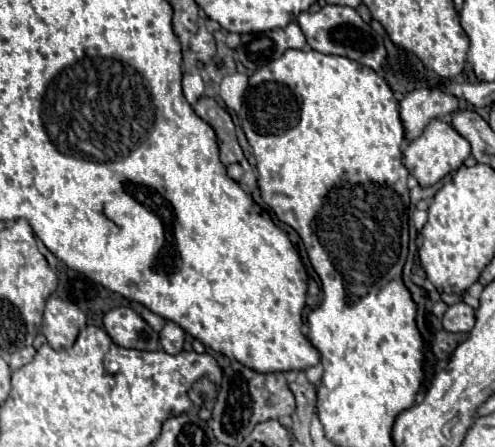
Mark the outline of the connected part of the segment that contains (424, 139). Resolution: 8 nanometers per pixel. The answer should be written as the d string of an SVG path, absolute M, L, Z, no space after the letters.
M431 119L429 125L423 129L423 133L407 145L405 167L423 187L427 187L443 179L447 173L457 171L469 155L471 155L471 145L467 143L467 139L463 139L449 123L441 119Z

